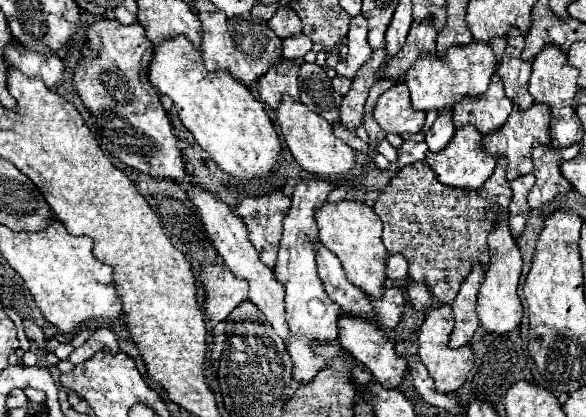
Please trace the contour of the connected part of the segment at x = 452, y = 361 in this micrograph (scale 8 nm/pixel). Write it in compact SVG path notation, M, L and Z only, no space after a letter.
M441 304L437 308L433 308L427 318L421 324L419 330L419 348L417 348L417 356L419 360L425 364L425 368L429 370L429 376L435 380L435 388L437 392L455 392L457 388L463 386L463 382L467 380L467 374L473 368L473 348L471 344L465 344L463 348L449 348L449 336L453 330L453 310L449 304Z

